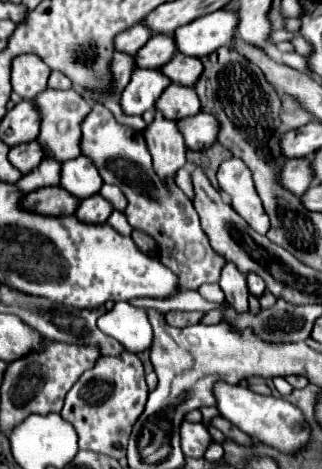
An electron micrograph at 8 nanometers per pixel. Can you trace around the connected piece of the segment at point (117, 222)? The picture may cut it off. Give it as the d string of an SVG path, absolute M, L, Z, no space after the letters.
M114 210L114 214L106 220L106 224L112 226L114 230L118 230L118 234L124 234L124 236L128 236L132 232L132 226L128 226L124 212L118 212L118 210Z

